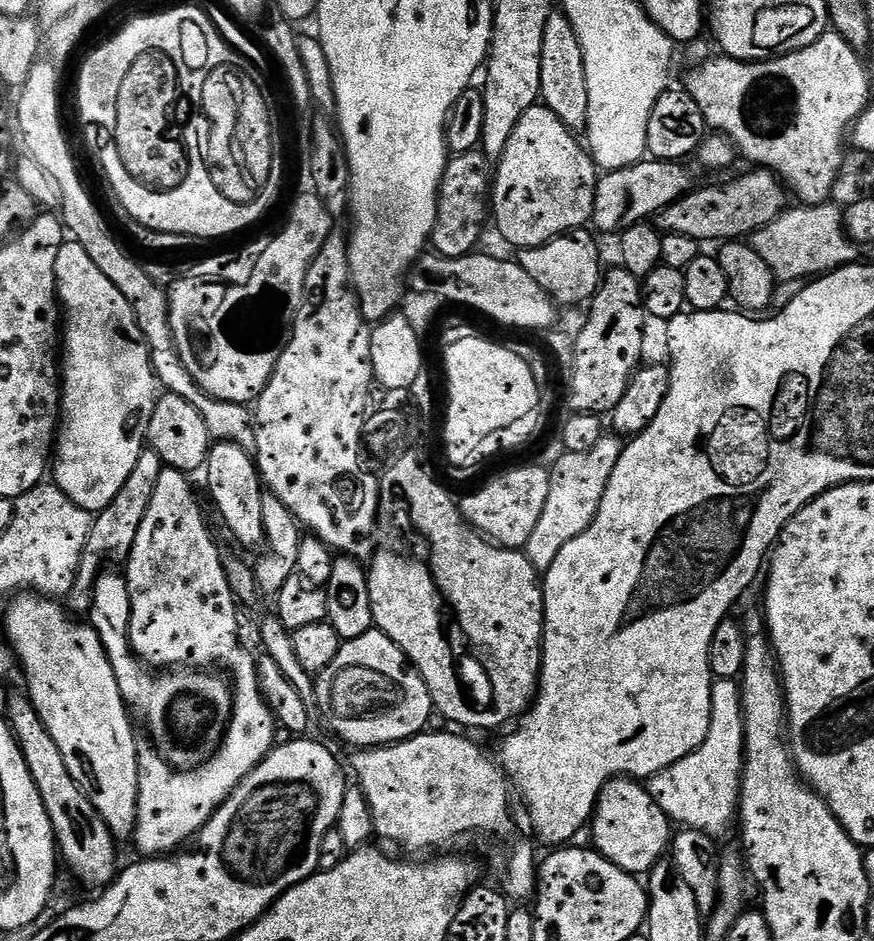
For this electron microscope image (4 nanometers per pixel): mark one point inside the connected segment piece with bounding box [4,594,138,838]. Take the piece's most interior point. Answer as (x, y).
(70, 681)

